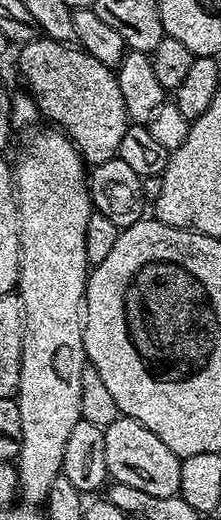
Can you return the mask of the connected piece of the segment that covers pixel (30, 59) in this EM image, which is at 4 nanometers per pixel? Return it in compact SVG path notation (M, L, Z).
M44 37L20 44L18 51L17 67L25 78L24 86L37 102L38 112L57 122L54 124L77 146L86 164L118 158L119 141L123 141L131 120L127 105L123 105L116 70L95 61L80 46Z

